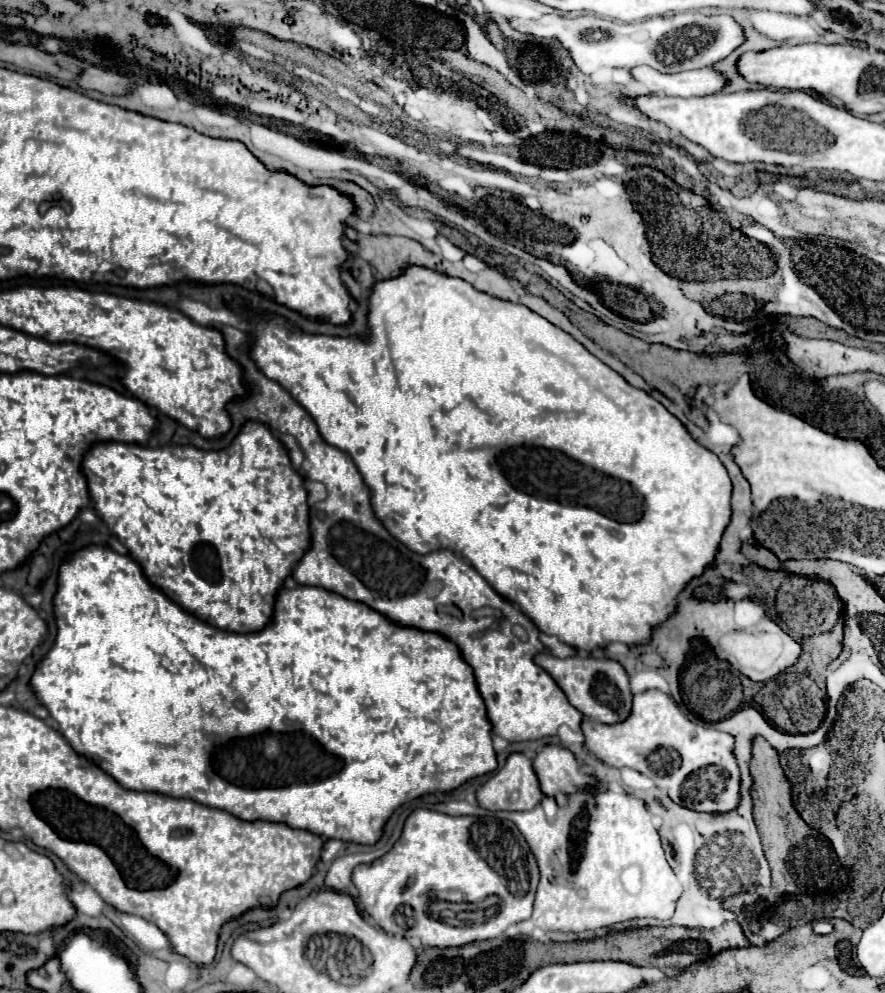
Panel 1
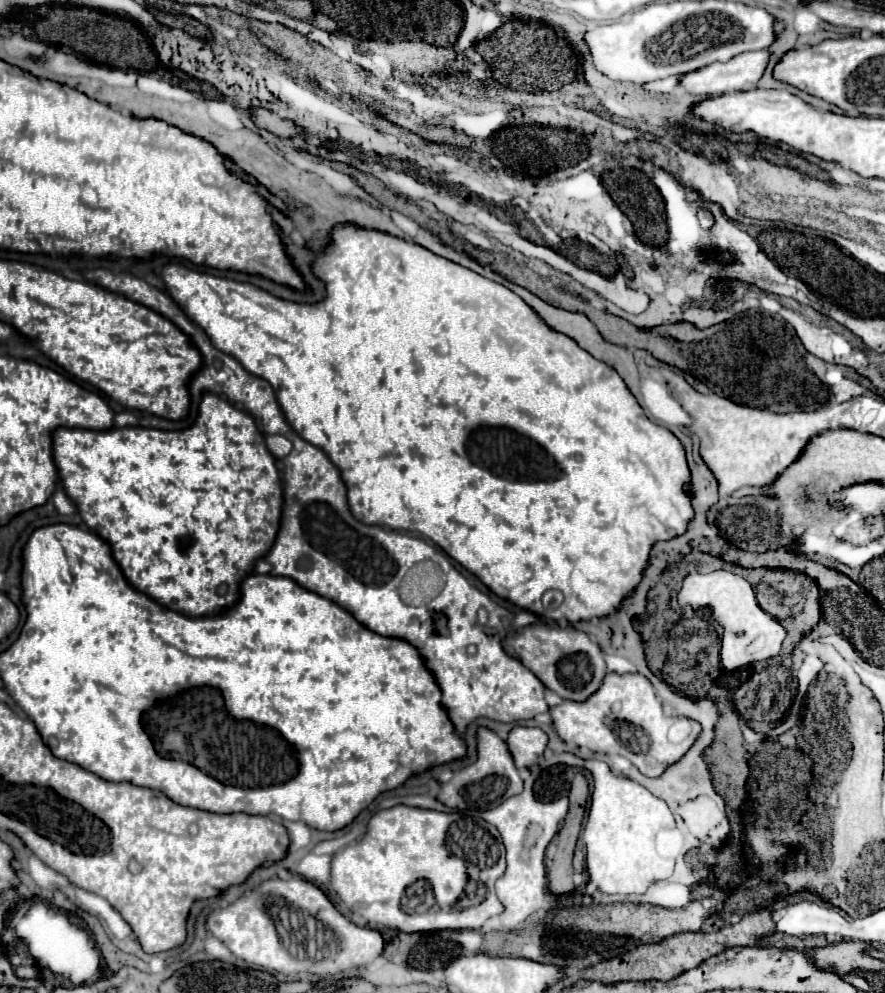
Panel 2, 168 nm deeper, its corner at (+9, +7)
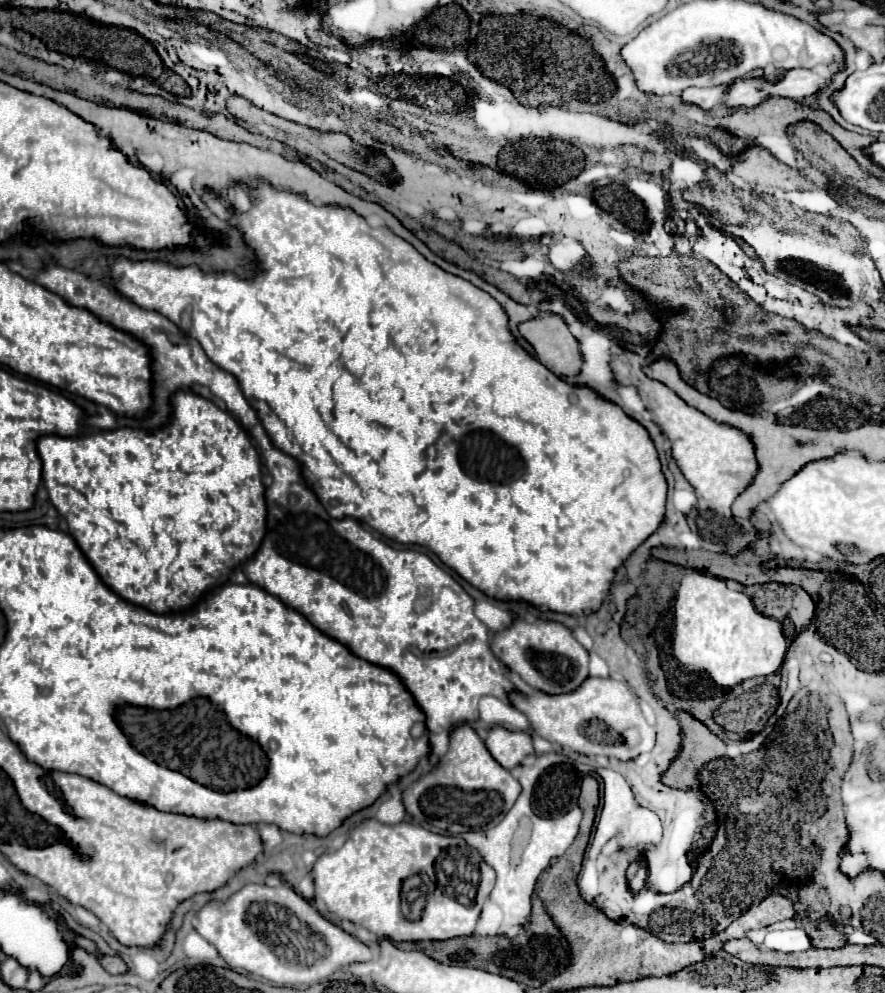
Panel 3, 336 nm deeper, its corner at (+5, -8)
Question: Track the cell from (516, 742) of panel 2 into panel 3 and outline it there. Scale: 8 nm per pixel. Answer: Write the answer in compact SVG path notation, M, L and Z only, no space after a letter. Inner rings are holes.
M500 726L488 732L486 748L494 756L494 760L500 762L506 770L516 768L530 754L534 754L534 744L532 744L530 734L508 732L508 730L500 728Z

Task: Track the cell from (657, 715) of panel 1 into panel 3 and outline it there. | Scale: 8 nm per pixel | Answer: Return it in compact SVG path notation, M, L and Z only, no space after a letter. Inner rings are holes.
M590 676L570 694L548 696L536 690L532 696L512 694L510 700L514 708L528 716L538 736L584 756L614 756L626 762L636 754L650 752L656 742L656 728L644 718L636 694L622 680Z

